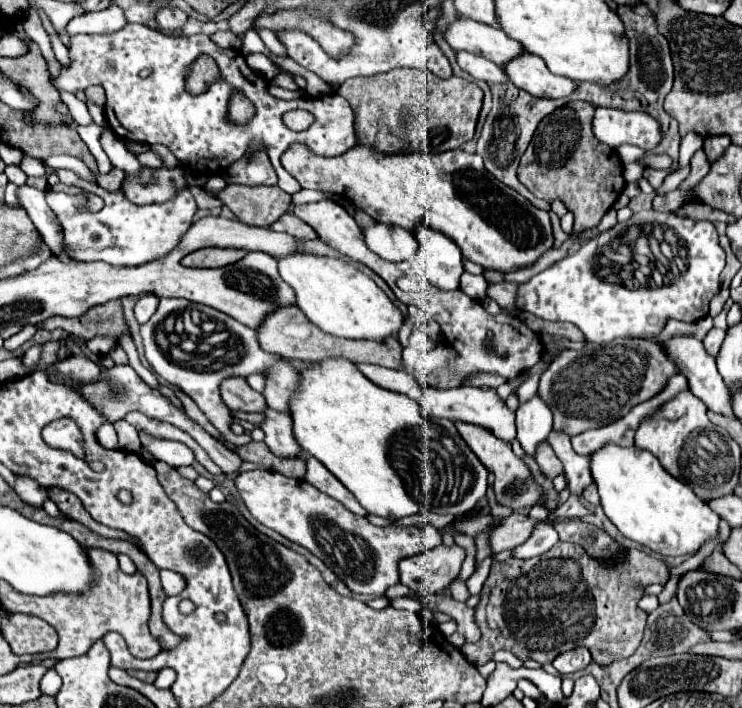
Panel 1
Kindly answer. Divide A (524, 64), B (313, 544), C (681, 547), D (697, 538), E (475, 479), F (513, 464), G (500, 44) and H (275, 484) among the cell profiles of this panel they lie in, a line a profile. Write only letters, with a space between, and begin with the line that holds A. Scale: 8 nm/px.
A
B H
C D
E
F
G

